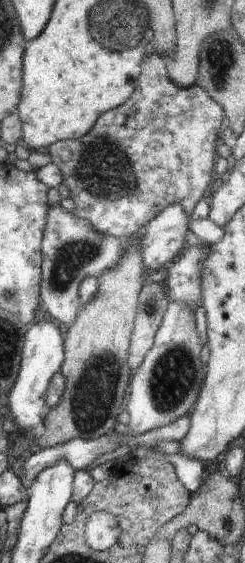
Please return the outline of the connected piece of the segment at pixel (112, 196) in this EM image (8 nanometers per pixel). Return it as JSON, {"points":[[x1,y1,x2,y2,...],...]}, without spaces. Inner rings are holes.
{"points":[[151,54,141,62,141,73,134,94,122,106,102,113,94,126,78,140,63,140,51,144,46,150,52,162,60,168,63,183,70,188,70,197,76,203,72,212,87,220,96,232,113,237,135,235,162,209,181,205,191,219,199,200,208,199,210,180,214,172,219,132,224,120,223,108,207,92,194,84,181,89,167,75,163,58]]}

